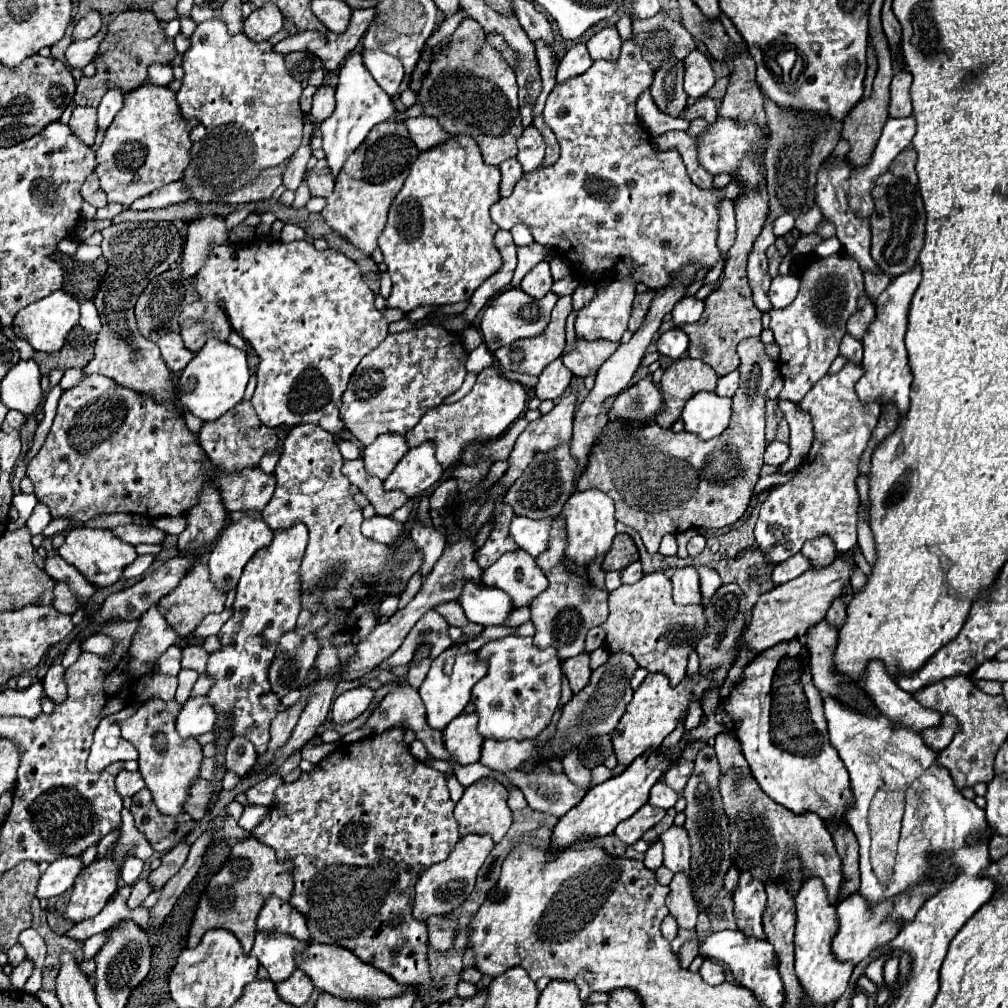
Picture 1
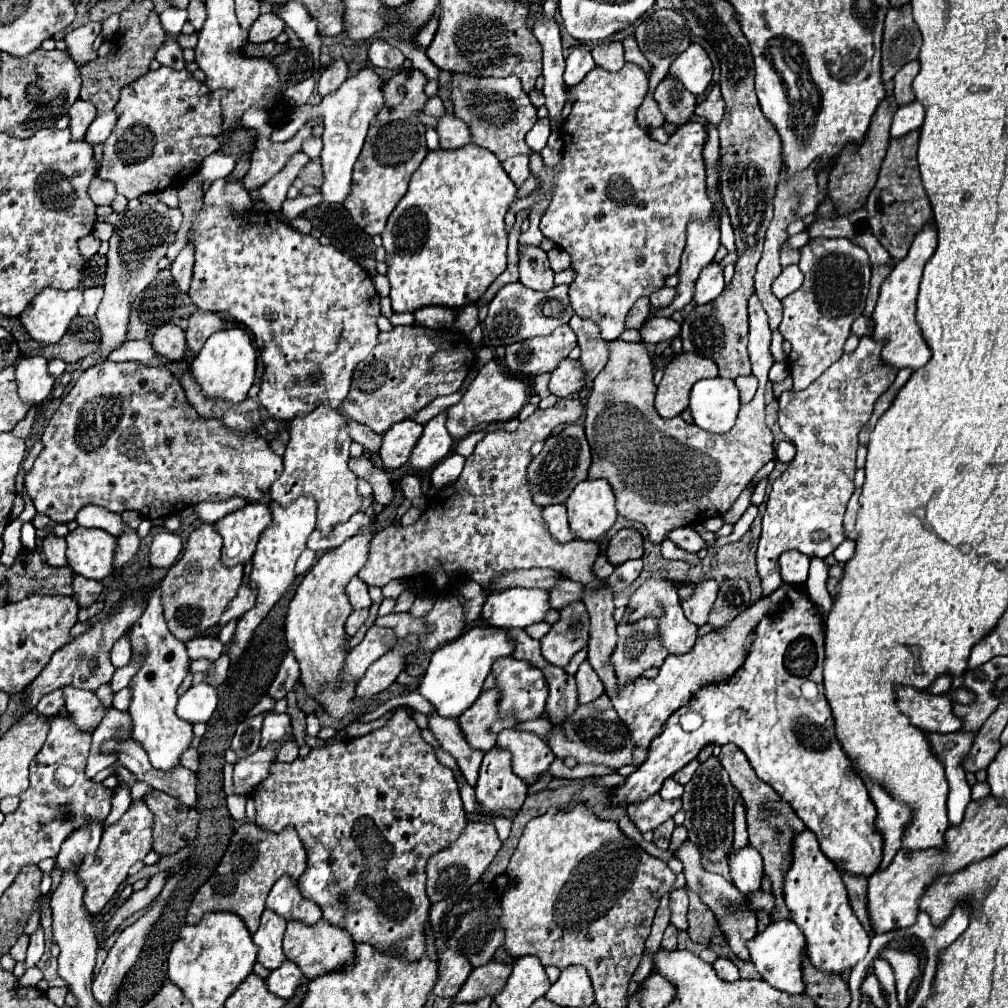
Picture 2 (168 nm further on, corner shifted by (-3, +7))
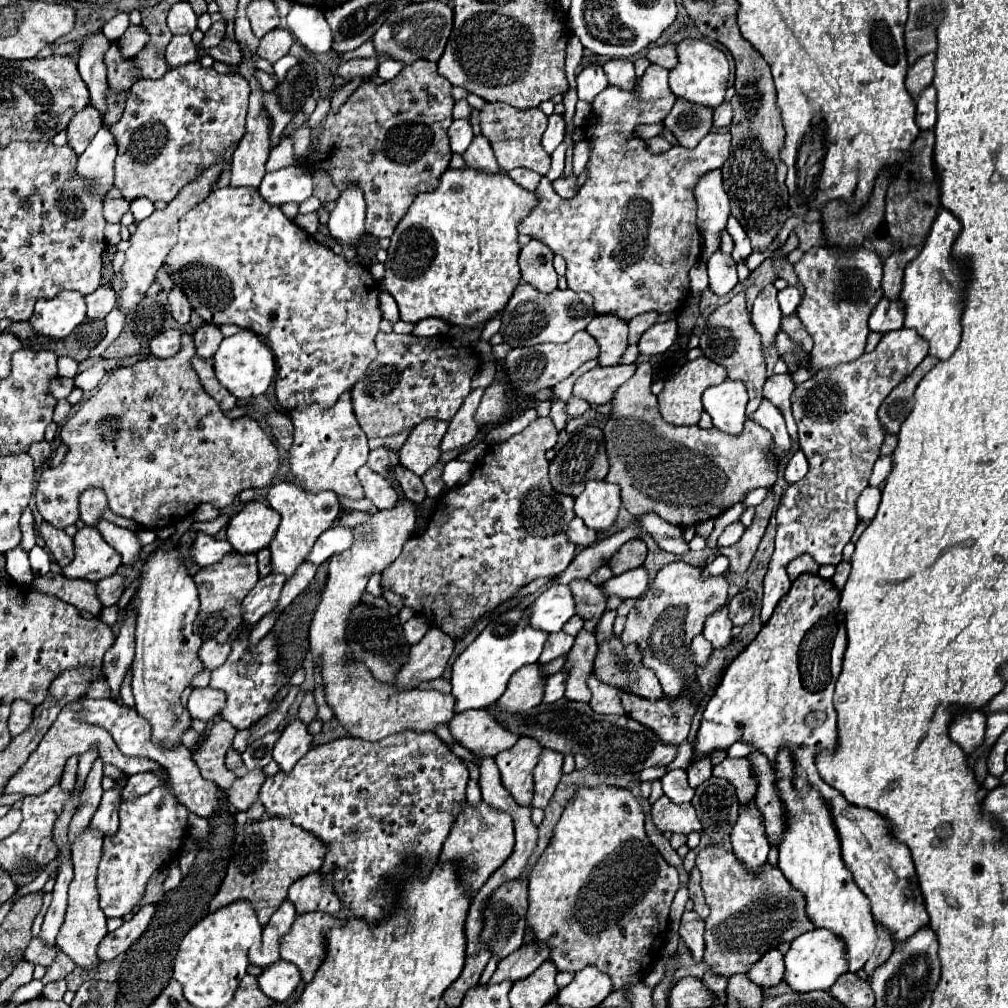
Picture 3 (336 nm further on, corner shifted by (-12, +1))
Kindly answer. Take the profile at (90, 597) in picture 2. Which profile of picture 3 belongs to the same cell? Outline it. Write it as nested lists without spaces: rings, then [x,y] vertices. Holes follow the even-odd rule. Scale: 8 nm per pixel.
[[[114,573],[102,581],[96,583],[98,587],[98,599],[102,601],[104,607],[110,607],[114,603],[118,603],[120,595],[124,593],[124,575],[122,573]]]

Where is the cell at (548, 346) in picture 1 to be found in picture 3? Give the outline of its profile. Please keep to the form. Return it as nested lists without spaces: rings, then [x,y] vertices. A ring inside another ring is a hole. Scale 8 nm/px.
[[[580,331],[572,337],[572,341],[568,343],[542,343],[536,347],[516,347],[510,349],[504,361],[506,373],[508,373],[508,381],[512,385],[512,389],[520,391],[522,395],[534,395],[540,389],[546,387],[554,387],[556,383],[564,381],[568,375],[572,375],[582,363],[598,359],[600,355],[600,347],[596,343],[596,339],[592,335],[588,335],[588,331]]]

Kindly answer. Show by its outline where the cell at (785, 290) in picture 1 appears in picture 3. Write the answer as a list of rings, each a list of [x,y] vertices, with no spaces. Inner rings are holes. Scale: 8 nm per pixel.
[[[786,287],[782,291],[778,291],[778,301],[780,301],[780,309],[782,315],[792,315],[796,311],[796,307],[800,305],[800,291],[796,287]]]

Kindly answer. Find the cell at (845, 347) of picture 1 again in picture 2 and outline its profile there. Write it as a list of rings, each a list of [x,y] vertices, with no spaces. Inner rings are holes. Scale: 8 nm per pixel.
[[[859,317],[853,327],[851,327],[851,333],[857,335],[857,337],[867,337],[871,335],[871,329],[873,329],[873,321],[867,319],[867,317]]]

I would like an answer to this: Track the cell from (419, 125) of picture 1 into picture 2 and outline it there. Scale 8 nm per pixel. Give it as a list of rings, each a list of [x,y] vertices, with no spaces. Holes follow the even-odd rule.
[[[445,113],[439,117],[435,131],[439,135],[439,147],[441,149],[459,149],[459,147],[471,143],[467,125],[451,113]]]

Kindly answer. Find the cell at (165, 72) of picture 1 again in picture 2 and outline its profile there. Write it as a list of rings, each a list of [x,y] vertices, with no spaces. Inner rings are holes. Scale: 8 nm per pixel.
[[[169,35],[167,41],[161,45],[161,49],[157,51],[155,59],[165,65],[165,67],[171,67],[171,69],[183,69],[185,67],[185,61],[183,61],[183,53],[181,53],[181,47],[177,45],[175,41],[175,35]]]

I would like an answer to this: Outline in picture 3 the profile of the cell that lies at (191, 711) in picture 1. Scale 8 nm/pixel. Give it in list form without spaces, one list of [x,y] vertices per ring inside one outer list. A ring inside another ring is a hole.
[[[212,687],[192,689],[192,695],[188,699],[188,711],[194,719],[208,723],[208,721],[216,719],[216,715],[224,707],[224,703],[226,703],[224,691],[218,691],[218,689],[212,689]]]

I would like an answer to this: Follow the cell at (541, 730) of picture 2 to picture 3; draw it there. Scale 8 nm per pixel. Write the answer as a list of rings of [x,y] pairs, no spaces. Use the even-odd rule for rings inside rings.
[[[462,711],[450,721],[448,729],[454,739],[474,755],[496,757],[518,741],[518,735],[502,729],[486,711]]]

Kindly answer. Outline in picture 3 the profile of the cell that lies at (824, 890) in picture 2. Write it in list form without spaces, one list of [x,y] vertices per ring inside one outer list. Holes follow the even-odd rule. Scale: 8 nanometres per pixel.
[[[780,749],[772,763],[778,797],[786,809],[786,829],[780,841],[780,869],[786,879],[806,895],[808,917],[816,927],[824,927],[840,935],[846,943],[850,971],[864,967],[876,947],[876,923],[870,913],[868,897],[856,887],[852,873],[844,867],[838,831],[828,801],[808,783],[806,775],[794,773],[794,757],[788,749]]]

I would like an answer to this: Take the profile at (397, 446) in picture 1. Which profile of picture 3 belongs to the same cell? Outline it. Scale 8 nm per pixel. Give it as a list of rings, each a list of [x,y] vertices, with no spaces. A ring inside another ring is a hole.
[[[424,419],[412,429],[406,443],[400,449],[400,461],[416,475],[424,475],[442,455],[440,441],[446,433],[448,421]]]

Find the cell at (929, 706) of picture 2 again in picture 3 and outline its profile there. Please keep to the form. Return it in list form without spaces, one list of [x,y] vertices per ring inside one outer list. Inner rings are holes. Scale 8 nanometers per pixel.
[[[960,711],[960,715],[956,715],[950,725],[950,739],[958,743],[964,749],[964,753],[970,755],[984,745],[982,729],[986,733],[986,713]]]

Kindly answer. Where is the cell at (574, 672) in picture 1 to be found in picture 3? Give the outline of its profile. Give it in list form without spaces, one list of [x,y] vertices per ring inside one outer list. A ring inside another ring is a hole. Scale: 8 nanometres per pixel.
[[[592,675],[592,677],[588,679],[588,687],[590,687],[590,691],[592,691],[590,707],[592,707],[596,713],[602,713],[602,715],[622,715],[622,713],[624,713],[620,695],[618,695],[618,691],[616,691],[614,687],[604,685],[602,681],[598,681],[596,675]]]

